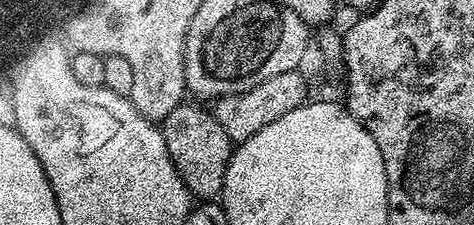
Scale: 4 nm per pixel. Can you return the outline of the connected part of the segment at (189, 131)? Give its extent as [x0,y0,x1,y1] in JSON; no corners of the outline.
[159,103,235,202]

